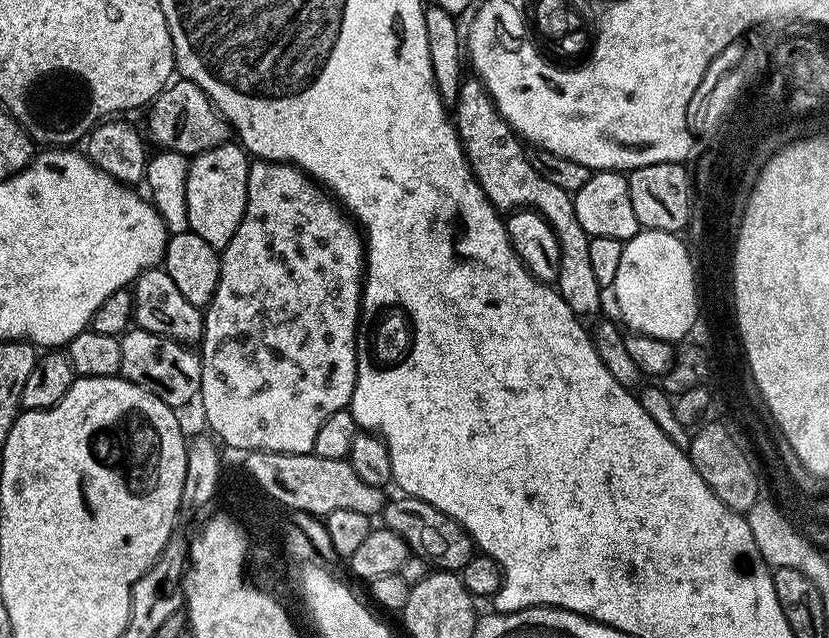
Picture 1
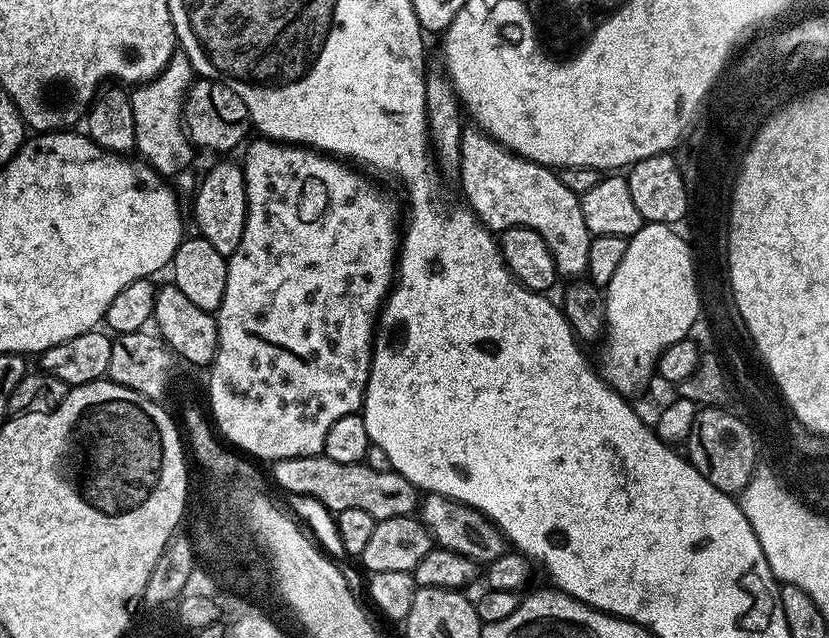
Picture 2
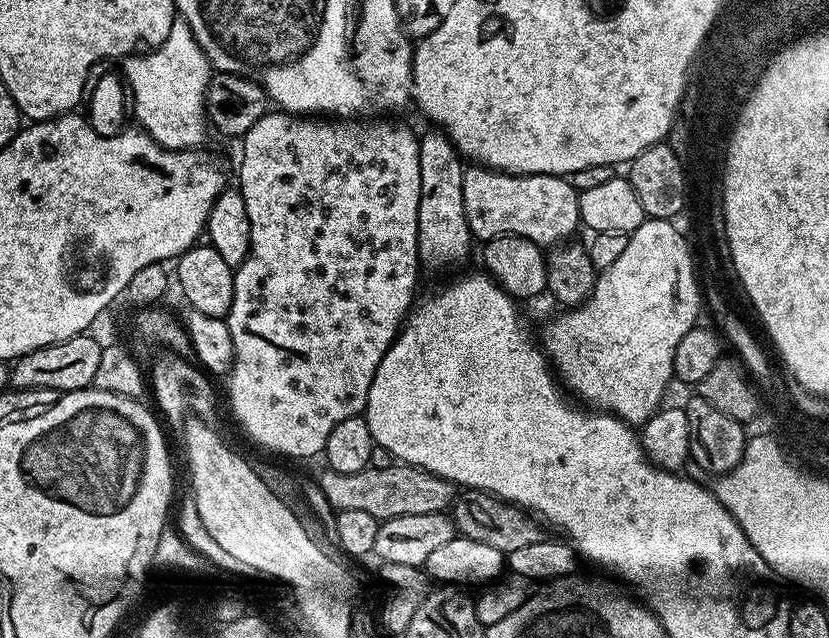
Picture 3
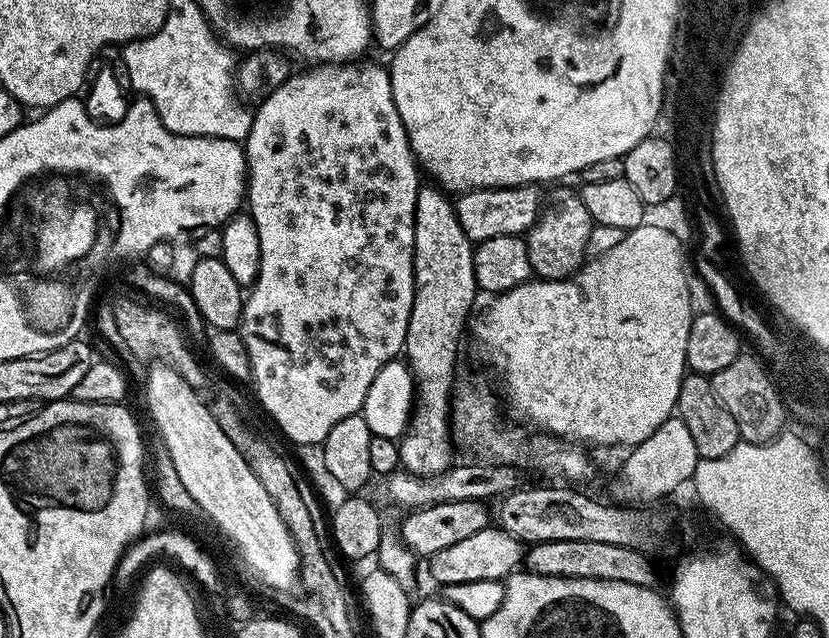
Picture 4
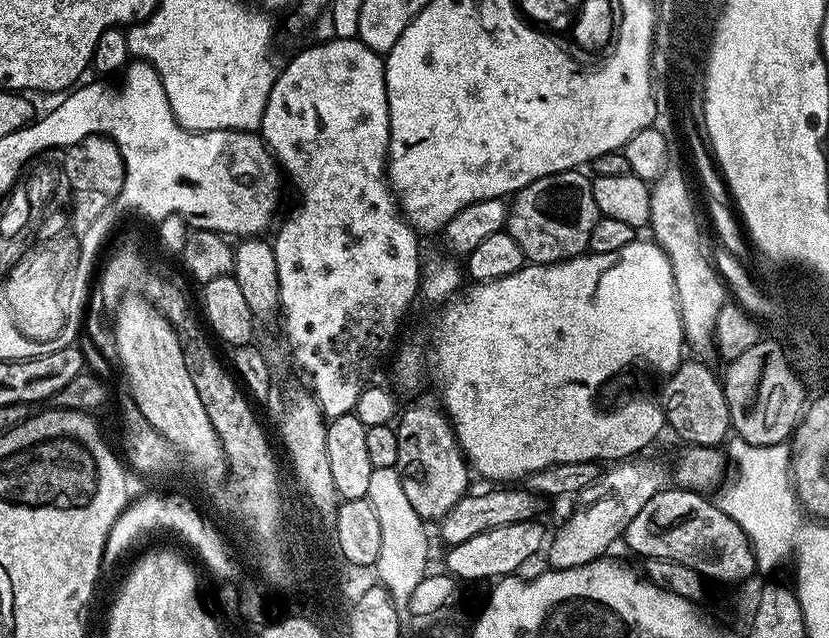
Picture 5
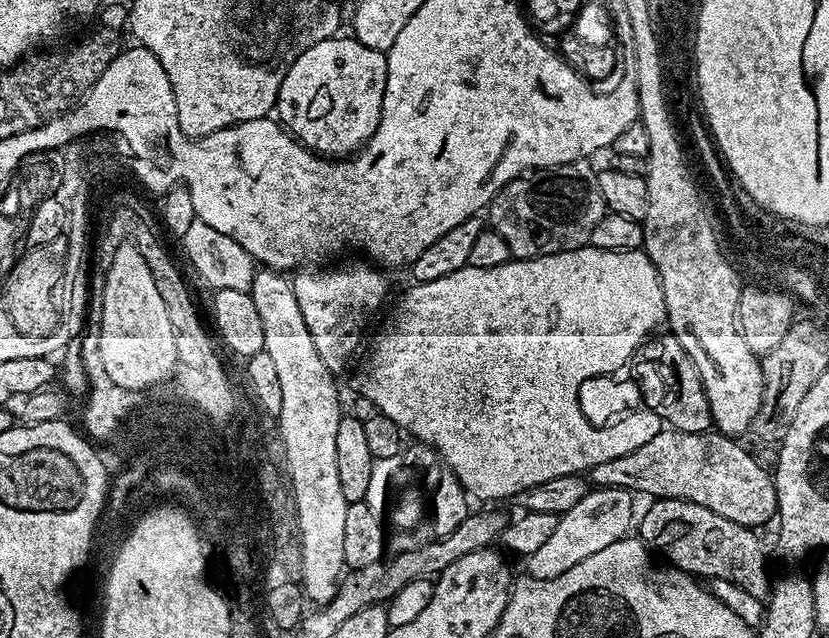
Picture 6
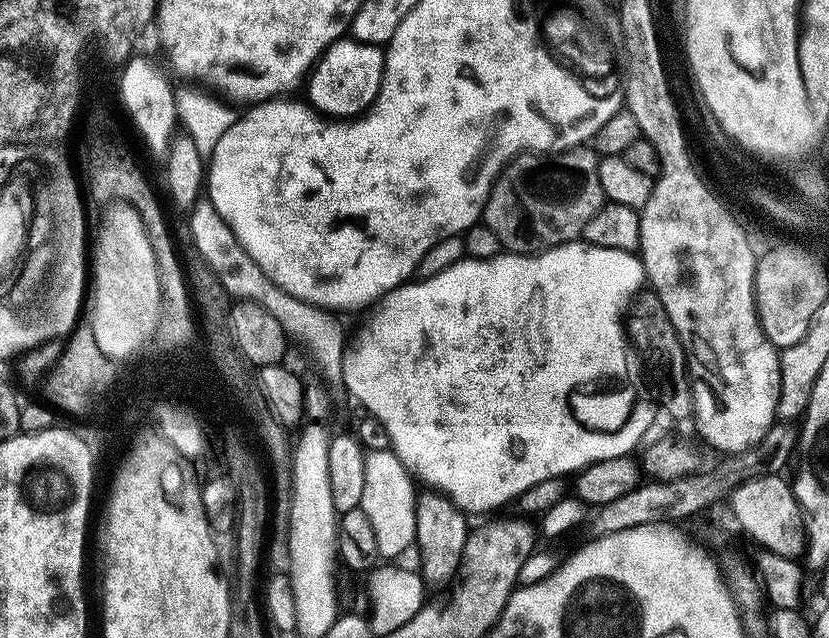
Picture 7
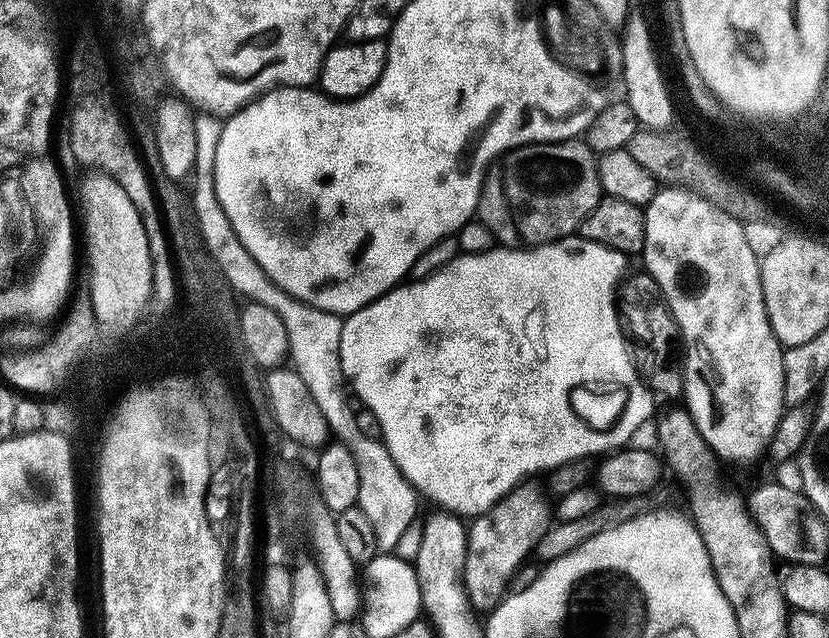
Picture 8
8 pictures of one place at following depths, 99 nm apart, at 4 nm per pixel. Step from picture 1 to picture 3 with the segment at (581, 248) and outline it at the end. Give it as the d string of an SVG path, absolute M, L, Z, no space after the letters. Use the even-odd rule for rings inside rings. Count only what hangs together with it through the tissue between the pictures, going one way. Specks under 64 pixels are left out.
M468 166L462 178L462 202L466 202L466 222L477 241L487 242L499 236L521 236L530 238L541 246L556 246L573 239L580 222L580 193L571 182L562 176L534 174L515 176L509 172L498 172L494 168Z

